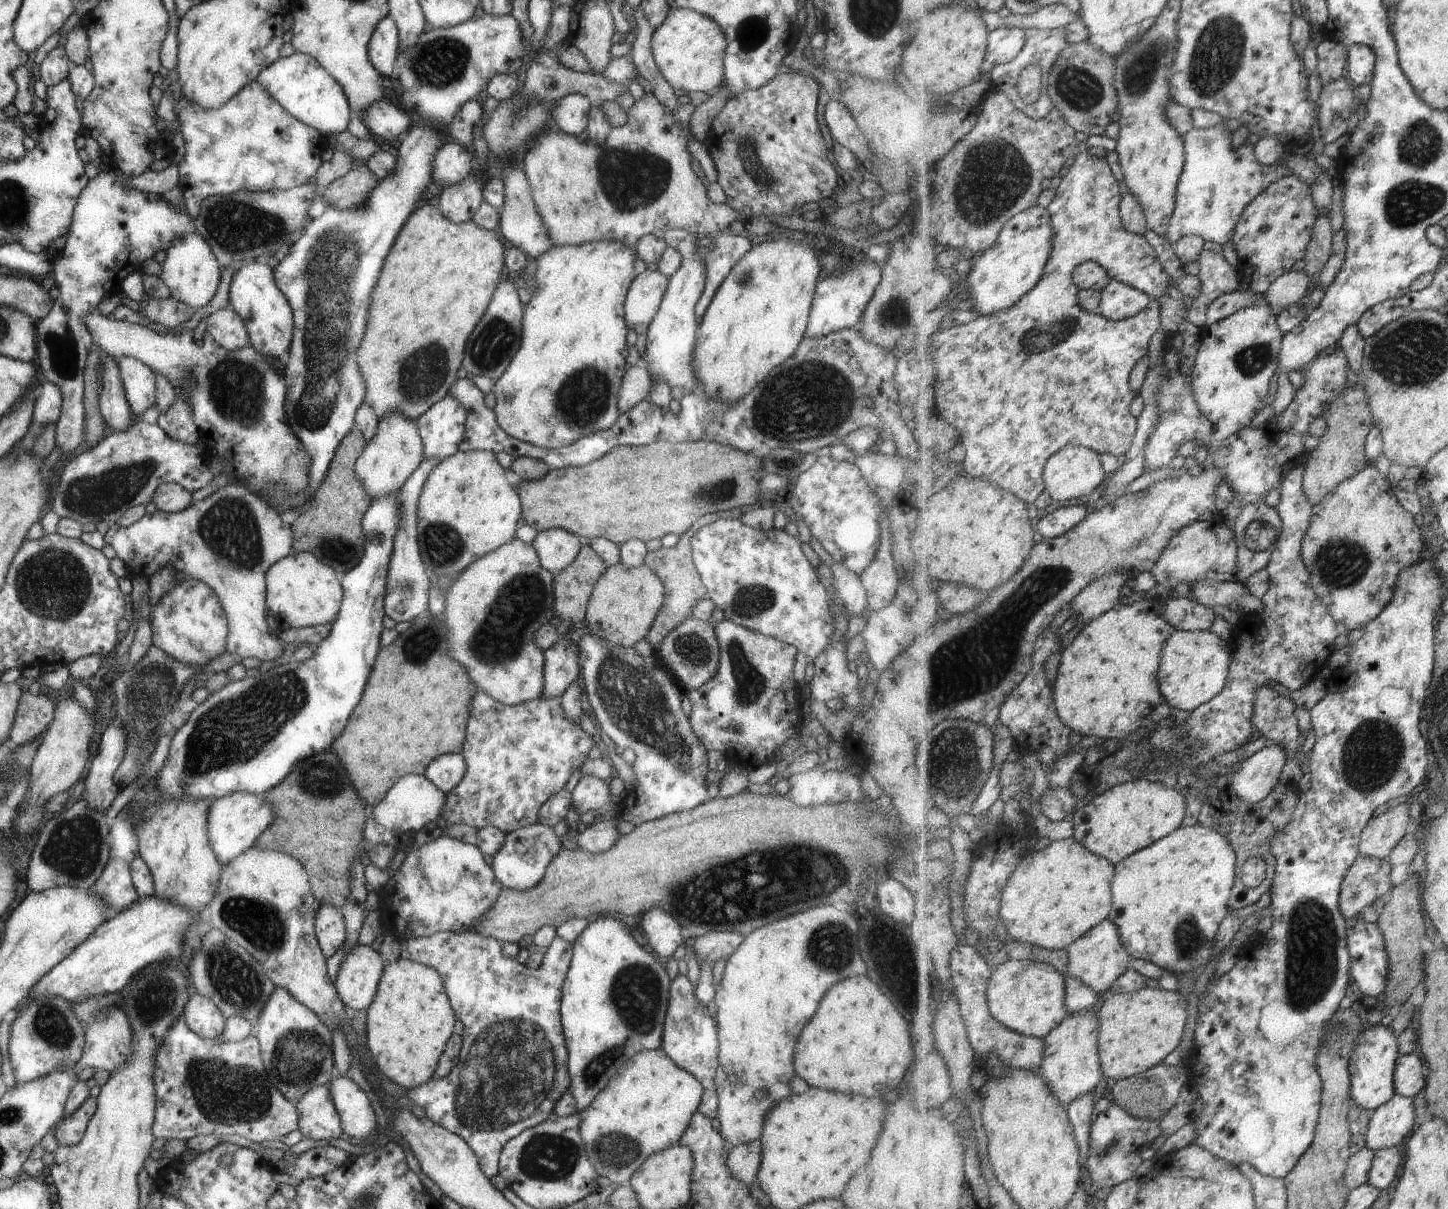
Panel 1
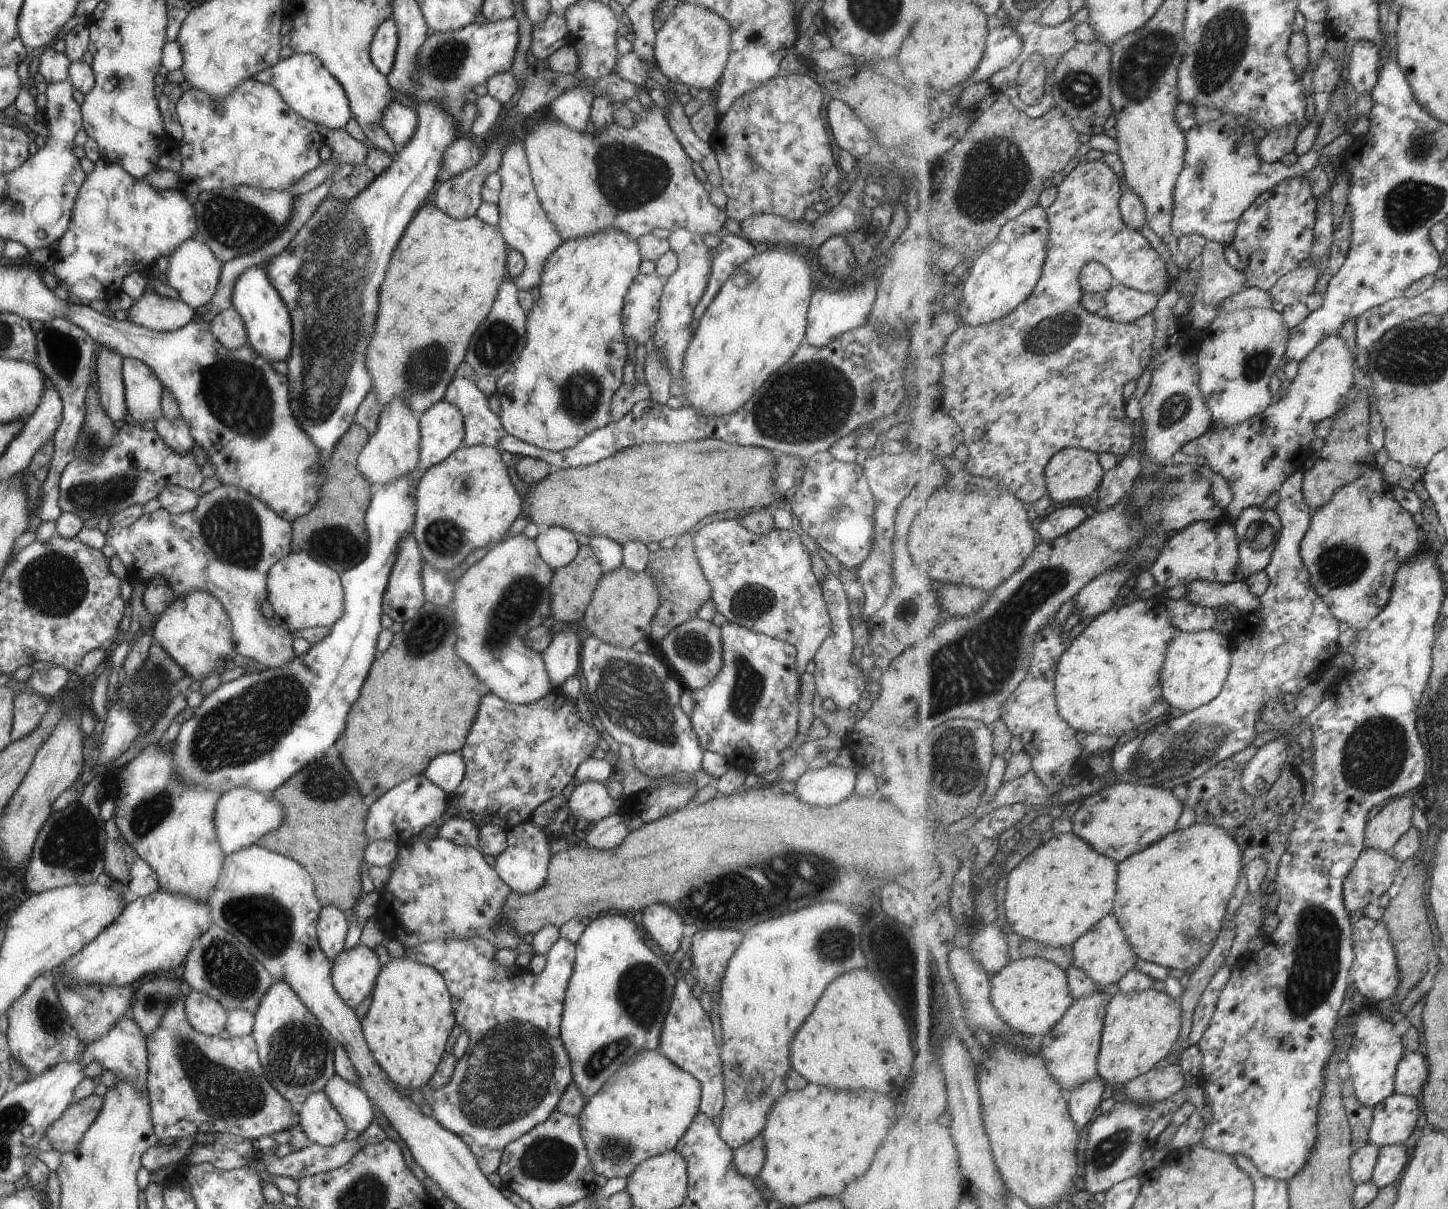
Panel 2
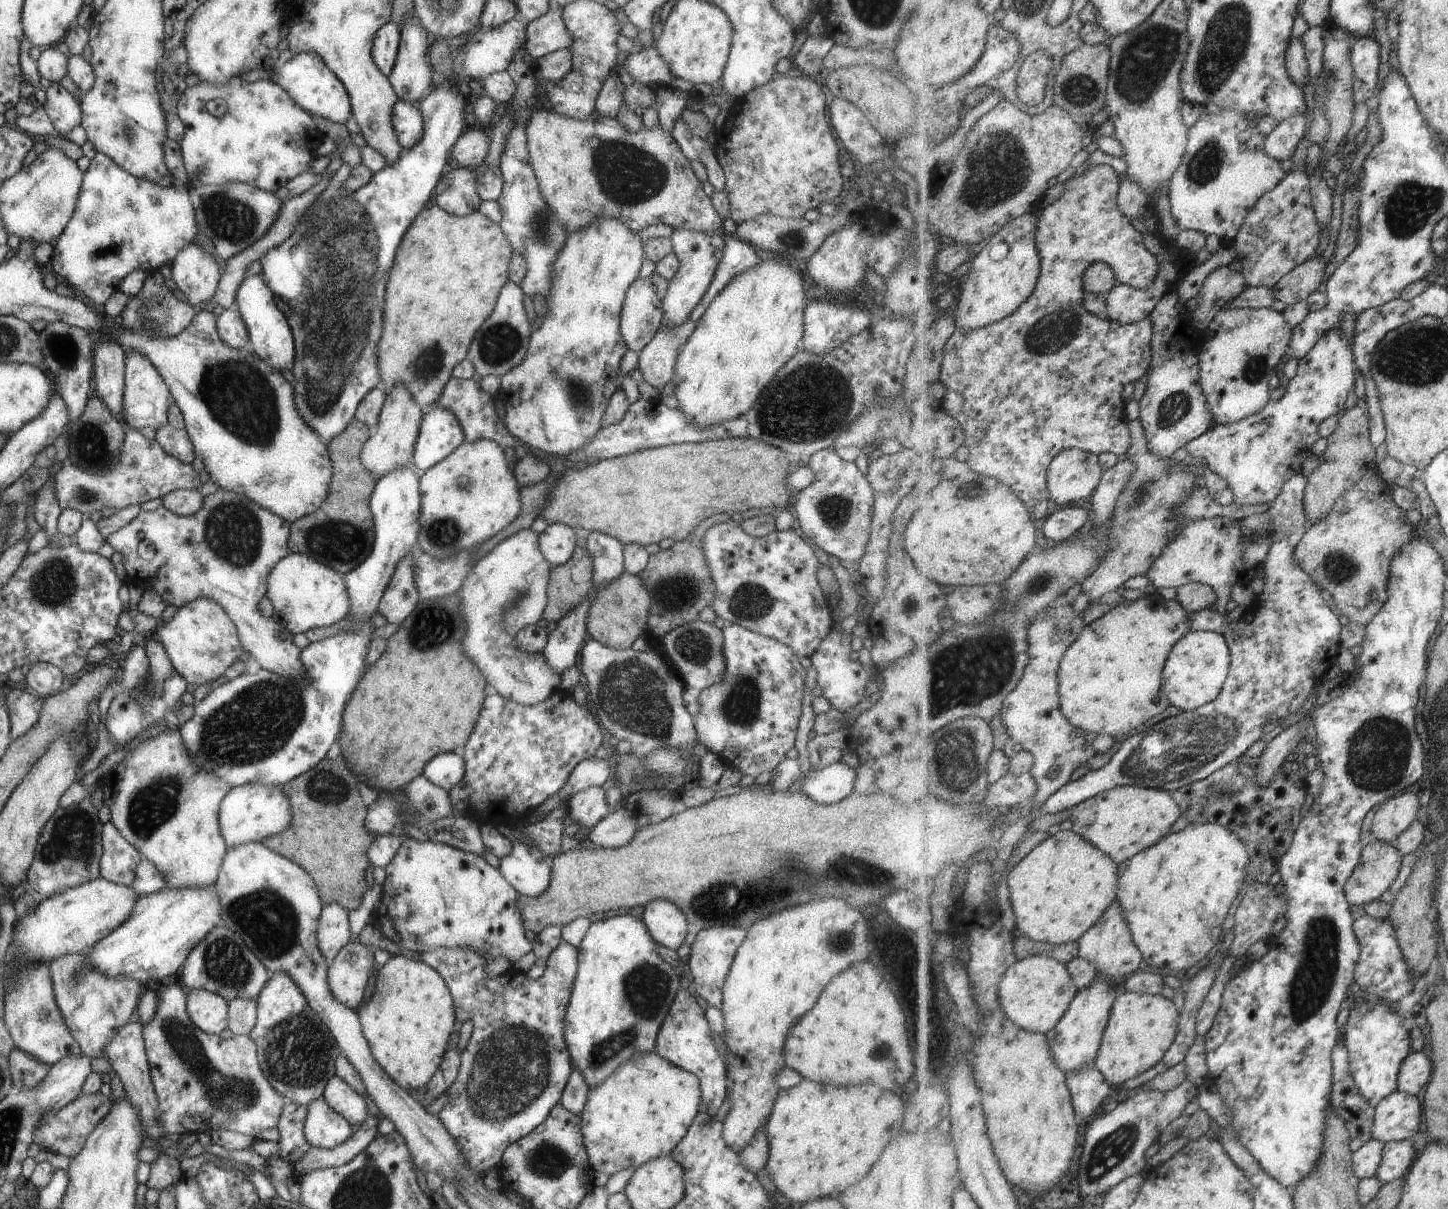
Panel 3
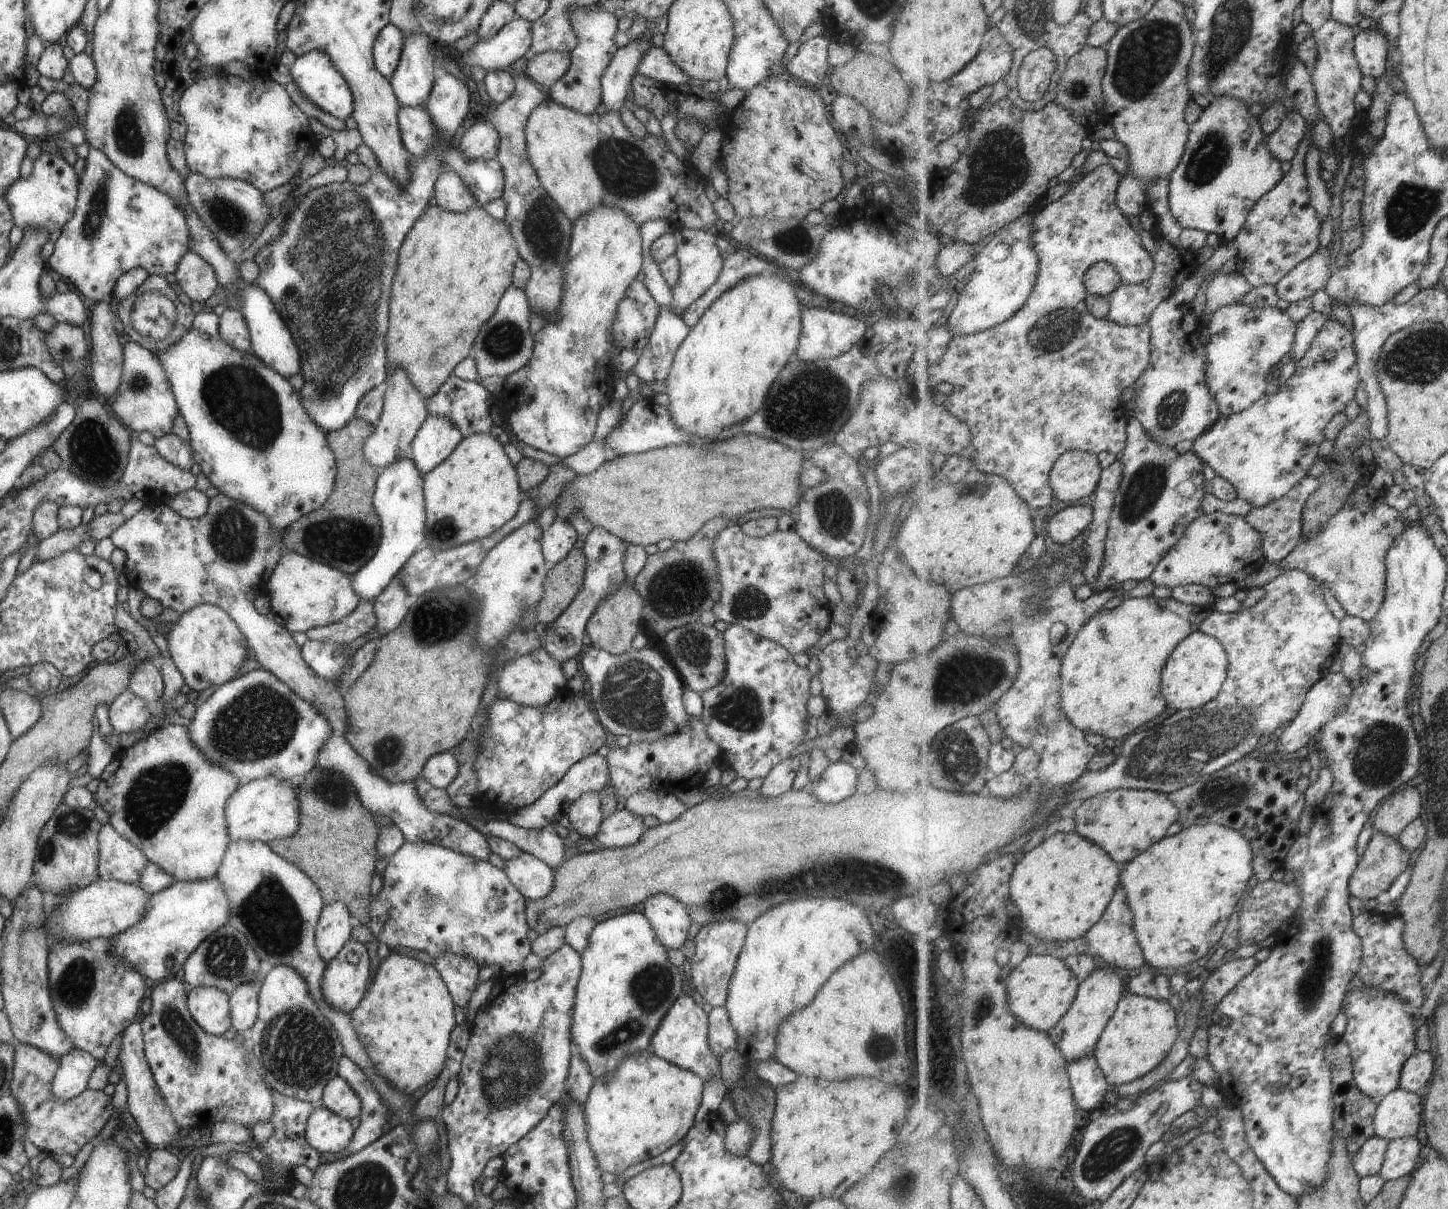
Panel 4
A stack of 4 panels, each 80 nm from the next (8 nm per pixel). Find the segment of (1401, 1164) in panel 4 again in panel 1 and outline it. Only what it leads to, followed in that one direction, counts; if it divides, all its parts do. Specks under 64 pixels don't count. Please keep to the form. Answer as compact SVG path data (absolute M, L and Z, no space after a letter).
M1397 1146L1375 1151L1375 1158L1369 1171L1369 1183L1385 1190L1397 1180L1401 1167L1401 1152Z

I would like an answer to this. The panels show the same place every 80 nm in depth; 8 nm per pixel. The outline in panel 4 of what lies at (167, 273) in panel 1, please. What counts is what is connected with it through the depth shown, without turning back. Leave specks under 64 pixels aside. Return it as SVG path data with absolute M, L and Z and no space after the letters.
M189 250L178 260L174 275L176 284L193 304L202 305L218 286L213 268Z

